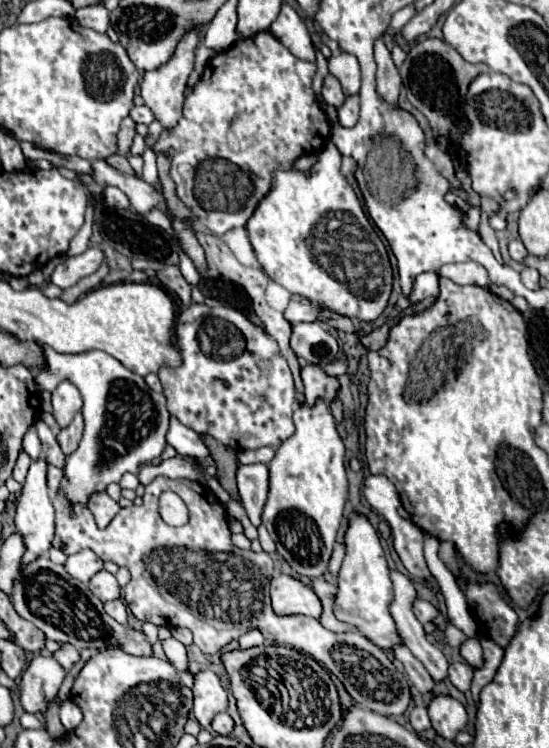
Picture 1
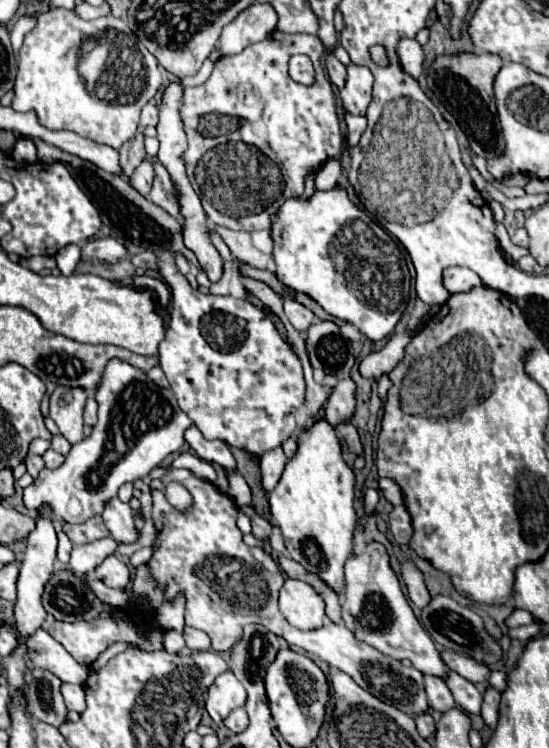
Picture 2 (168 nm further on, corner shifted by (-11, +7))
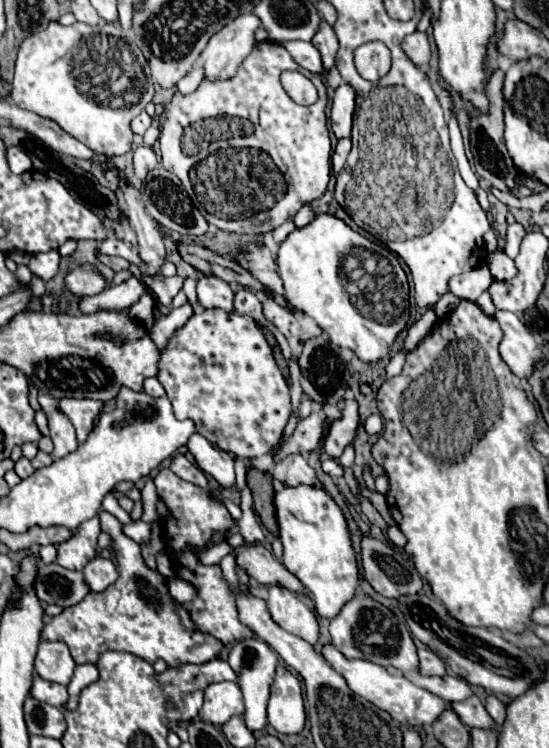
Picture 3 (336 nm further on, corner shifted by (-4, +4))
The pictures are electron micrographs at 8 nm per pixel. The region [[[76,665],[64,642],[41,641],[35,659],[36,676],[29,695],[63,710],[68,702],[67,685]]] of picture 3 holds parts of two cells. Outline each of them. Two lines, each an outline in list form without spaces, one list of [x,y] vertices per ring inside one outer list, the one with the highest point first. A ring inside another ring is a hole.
[[[41,641],[34,666],[37,677],[67,686],[74,675],[76,665],[64,642]]]
[[[34,676],[32,681],[32,689],[29,695],[36,698],[40,702],[45,702],[63,710],[66,702],[68,702],[67,686],[49,682]]]

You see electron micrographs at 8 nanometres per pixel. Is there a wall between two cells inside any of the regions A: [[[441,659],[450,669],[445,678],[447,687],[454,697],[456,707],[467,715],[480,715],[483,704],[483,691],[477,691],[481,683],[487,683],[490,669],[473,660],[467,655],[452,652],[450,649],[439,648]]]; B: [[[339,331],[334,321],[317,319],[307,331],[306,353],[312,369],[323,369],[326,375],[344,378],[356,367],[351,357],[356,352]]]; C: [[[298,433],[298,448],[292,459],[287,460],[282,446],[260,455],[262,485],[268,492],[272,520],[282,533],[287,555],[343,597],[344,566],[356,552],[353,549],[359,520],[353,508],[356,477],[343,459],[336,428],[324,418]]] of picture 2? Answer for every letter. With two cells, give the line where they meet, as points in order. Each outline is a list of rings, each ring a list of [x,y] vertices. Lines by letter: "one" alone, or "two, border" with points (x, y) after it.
A: two, border (450, 671), (457, 672), (478, 685)
B: one
C: two, border (288, 460), (276, 484), (269, 492)

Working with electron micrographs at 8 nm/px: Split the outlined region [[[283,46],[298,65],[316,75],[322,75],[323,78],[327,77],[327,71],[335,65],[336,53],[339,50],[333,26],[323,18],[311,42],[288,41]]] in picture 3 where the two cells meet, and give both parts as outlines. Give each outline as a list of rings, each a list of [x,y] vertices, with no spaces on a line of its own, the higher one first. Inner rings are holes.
[[[322,18],[311,43],[320,51],[324,69],[326,69],[326,71],[331,70],[332,66],[335,65],[336,53],[339,50],[339,42],[334,33],[333,26],[330,26],[330,24]]]
[[[288,41],[284,42],[283,46],[288,49],[294,61],[302,68],[316,73],[316,75],[322,75],[323,78],[327,77],[327,71],[324,69],[320,51],[311,42]]]

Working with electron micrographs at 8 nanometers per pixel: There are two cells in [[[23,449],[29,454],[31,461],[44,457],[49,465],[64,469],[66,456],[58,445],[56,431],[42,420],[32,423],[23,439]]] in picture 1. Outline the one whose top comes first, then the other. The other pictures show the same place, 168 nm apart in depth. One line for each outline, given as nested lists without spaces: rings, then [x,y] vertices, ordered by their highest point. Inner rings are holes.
[[[40,419],[36,423],[36,429],[41,442],[41,457],[44,457],[49,465],[64,469],[66,456],[58,445],[56,431]]]
[[[32,423],[31,428],[26,431],[23,439],[23,449],[26,454],[29,454],[31,461],[41,457],[41,442],[40,437],[38,437],[36,423]]]

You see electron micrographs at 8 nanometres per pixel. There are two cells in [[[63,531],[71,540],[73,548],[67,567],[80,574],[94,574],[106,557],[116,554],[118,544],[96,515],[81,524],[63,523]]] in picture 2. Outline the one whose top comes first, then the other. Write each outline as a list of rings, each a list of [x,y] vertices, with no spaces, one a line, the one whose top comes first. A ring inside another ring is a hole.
[[[100,515],[93,516],[81,524],[63,523],[62,526],[72,544],[89,543],[109,536],[109,531],[105,528]]]
[[[111,536],[84,544],[73,544],[67,567],[80,574],[94,574],[106,557],[116,554],[118,544]]]

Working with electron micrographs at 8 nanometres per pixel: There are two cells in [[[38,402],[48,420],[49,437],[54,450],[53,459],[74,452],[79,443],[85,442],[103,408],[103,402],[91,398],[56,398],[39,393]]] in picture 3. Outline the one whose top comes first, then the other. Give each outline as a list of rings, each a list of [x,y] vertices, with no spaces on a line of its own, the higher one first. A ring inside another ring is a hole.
[[[39,393],[38,402],[42,412],[48,420],[49,437],[52,439],[54,450],[51,454],[53,459],[67,456],[79,446],[74,425],[68,415],[60,410],[59,398],[49,394]]]
[[[62,398],[59,399],[59,406],[72,421],[78,443],[85,442],[103,408],[103,402],[91,398]]]

